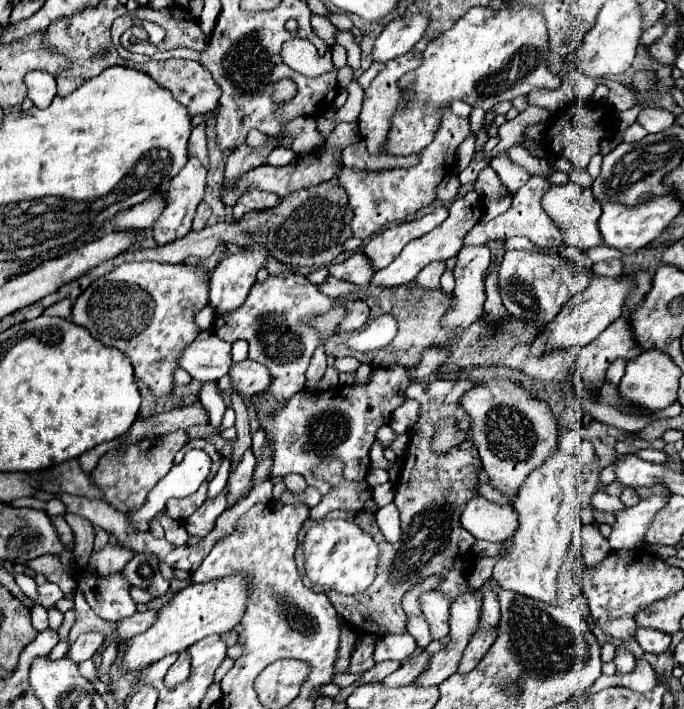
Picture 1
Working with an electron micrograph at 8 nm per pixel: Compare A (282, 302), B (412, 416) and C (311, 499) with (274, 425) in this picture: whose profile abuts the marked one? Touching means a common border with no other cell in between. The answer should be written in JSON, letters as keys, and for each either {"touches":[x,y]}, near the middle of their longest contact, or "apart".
{"A":{"touches":[279,405]},"B":{"touches":[395,409]},"C":{"touches":[316,488]}}

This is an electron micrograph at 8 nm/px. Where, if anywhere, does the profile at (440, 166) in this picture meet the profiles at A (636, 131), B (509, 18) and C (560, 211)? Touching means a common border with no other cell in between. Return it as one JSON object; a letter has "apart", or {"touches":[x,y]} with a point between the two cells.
{"A":"apart","B":{"touches":[436,130]},"C":"apart"}

